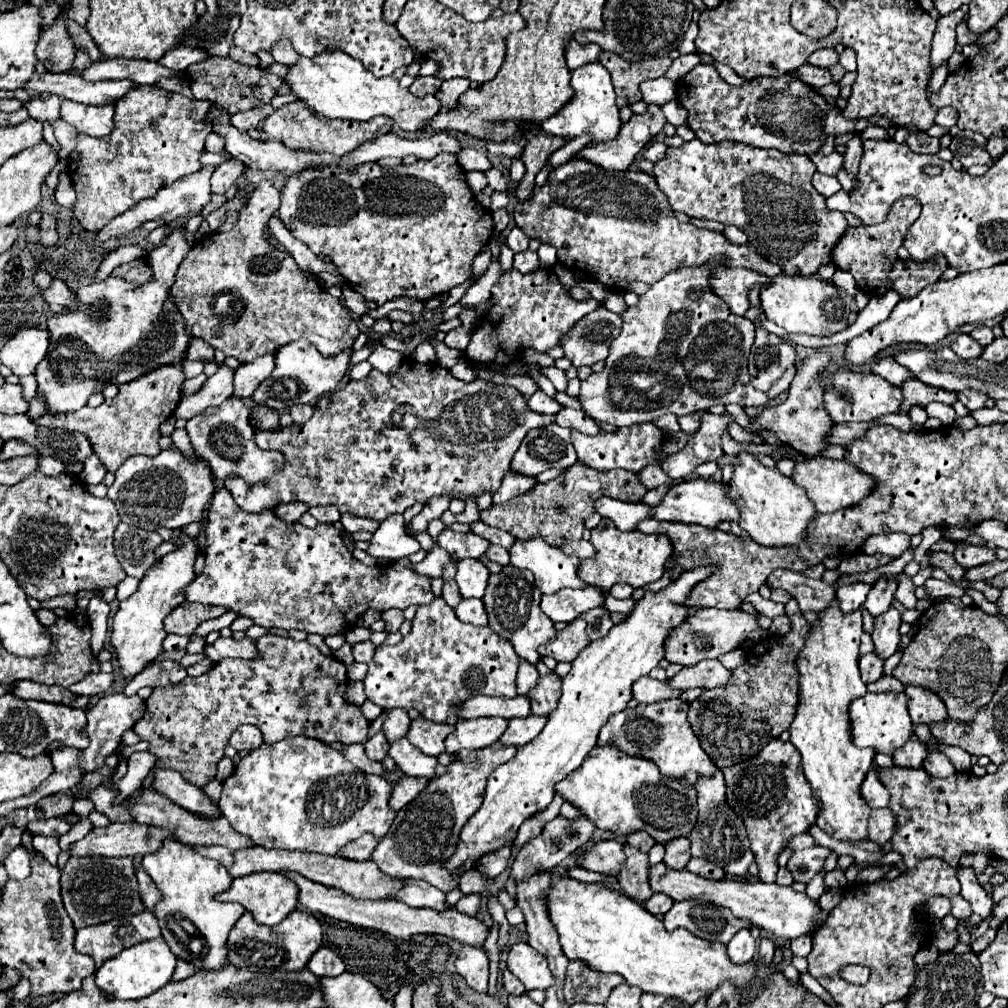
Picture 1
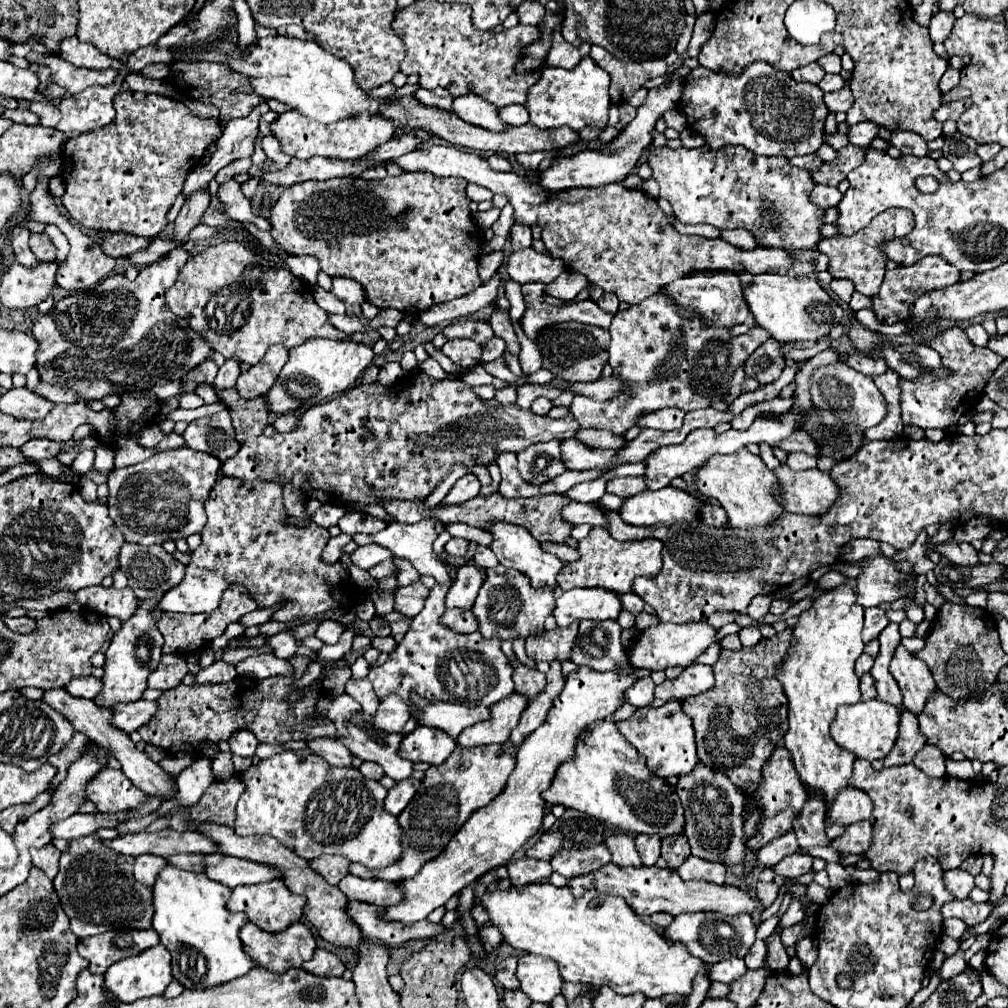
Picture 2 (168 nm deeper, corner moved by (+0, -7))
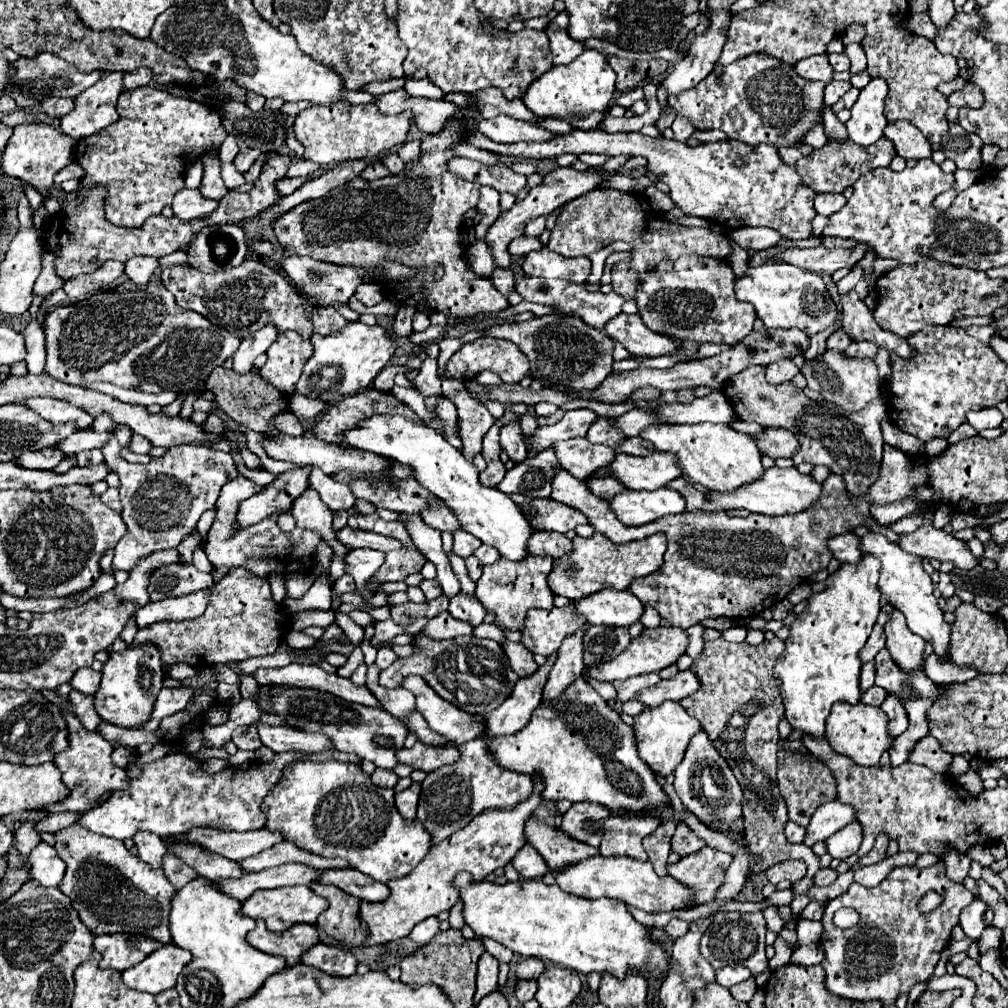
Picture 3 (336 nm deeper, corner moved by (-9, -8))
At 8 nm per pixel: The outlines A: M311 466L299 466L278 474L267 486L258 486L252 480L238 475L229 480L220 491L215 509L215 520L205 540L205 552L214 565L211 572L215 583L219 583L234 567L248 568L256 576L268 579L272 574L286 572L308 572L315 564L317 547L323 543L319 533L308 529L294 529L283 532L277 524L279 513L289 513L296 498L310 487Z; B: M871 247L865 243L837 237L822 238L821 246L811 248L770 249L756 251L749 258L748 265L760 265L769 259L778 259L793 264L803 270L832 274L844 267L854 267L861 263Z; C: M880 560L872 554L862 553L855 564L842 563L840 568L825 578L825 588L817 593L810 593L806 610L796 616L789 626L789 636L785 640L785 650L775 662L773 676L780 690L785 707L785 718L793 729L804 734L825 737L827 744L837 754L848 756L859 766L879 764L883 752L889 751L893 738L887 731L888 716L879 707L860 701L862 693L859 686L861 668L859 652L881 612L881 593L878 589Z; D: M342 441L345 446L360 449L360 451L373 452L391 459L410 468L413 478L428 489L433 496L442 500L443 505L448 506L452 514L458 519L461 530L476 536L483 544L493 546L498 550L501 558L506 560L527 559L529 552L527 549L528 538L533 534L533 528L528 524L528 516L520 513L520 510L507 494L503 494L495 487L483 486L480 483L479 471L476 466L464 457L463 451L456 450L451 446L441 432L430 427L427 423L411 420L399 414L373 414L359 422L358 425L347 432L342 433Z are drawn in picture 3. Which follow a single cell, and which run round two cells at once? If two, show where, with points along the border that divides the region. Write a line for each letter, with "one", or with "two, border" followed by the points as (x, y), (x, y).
A: two, border (262, 487), (238, 505), (232, 527), (237, 530), (252, 525), (275, 512), (278, 513)
B: two, border (857, 243), (848, 248), (830, 249), (821, 246)
C: two, border (859, 701), (856, 703), (837, 701), (830, 708), (824, 724), (823, 733), (825, 736)
D: one

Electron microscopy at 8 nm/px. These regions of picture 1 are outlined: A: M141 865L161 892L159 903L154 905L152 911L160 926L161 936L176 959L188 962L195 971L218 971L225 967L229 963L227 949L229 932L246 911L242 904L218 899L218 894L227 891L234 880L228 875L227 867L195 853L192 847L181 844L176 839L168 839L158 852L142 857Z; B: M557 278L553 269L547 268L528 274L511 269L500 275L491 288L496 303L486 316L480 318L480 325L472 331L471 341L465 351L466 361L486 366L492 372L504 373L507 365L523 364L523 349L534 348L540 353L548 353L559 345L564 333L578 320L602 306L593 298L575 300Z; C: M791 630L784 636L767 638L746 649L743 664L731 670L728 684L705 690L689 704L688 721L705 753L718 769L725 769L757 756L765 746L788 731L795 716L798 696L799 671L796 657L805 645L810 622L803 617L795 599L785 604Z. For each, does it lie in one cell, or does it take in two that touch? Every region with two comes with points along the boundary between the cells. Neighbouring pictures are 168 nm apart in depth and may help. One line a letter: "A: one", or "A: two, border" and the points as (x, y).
A: one
B: one
C: one

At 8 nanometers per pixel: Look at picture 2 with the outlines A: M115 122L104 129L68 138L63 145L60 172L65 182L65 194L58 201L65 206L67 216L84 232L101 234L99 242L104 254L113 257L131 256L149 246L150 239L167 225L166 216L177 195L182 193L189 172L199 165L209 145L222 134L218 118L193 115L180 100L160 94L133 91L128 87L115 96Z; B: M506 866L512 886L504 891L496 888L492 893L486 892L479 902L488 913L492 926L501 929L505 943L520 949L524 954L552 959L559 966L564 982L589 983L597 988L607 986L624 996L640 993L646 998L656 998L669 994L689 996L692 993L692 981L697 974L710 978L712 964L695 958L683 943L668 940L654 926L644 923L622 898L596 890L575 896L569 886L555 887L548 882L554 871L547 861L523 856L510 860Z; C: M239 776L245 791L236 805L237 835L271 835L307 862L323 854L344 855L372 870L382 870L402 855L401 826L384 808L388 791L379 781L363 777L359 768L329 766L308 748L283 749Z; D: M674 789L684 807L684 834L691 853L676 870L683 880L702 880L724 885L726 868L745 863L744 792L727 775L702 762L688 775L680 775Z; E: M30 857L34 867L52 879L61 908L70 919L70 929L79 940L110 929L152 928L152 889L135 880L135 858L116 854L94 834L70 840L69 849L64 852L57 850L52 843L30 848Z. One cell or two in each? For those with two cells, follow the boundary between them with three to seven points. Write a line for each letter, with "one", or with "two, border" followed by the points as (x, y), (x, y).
A: two, border (101, 234), (103, 232), (122, 231), (136, 236), (145, 236), (149, 239)
B: two, border (547, 882), (539, 881), (518, 887), (512, 886)
C: one
D: two, border (691, 855), (722, 862), (727, 866)
E: two, border (62, 852), (58, 860), (58, 870), (54, 880)

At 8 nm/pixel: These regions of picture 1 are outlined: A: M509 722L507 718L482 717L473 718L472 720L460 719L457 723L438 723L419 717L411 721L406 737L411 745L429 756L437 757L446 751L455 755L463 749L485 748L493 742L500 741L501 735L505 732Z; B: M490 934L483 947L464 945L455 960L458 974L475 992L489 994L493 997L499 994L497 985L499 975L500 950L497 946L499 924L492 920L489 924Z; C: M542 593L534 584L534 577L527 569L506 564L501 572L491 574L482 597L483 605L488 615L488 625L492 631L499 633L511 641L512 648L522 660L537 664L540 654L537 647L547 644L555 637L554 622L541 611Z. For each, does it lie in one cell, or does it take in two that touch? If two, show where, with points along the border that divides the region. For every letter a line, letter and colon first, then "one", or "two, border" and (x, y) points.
A: two, border (454, 723), (453, 731), (444, 740), (446, 750)
B: two, border (483, 947), (489, 961), (487, 992)
C: one

